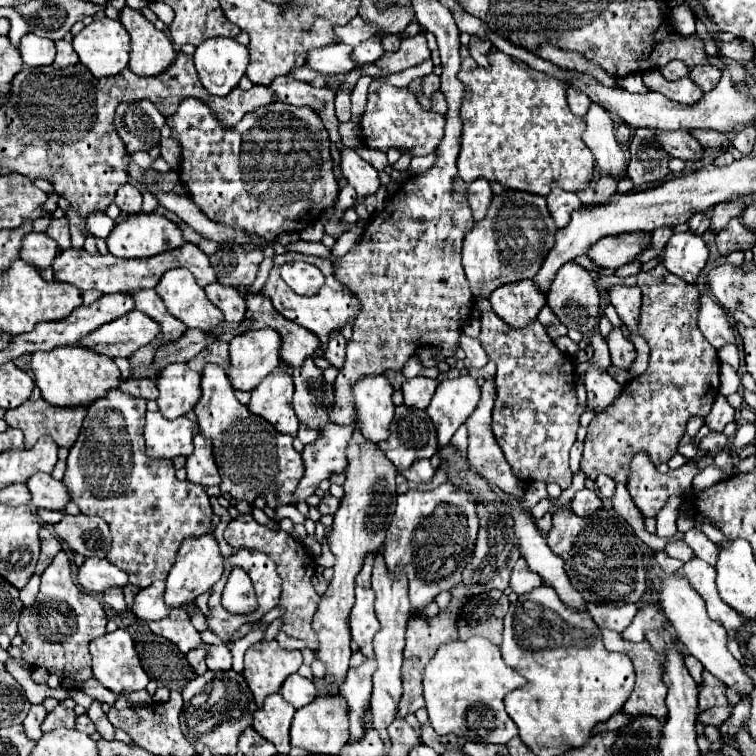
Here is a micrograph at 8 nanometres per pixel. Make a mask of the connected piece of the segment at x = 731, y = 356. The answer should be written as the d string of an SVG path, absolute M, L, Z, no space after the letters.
M735 344L719 350L719 360L725 362L725 364L729 364L735 372L739 372L739 354L737 354L737 346Z

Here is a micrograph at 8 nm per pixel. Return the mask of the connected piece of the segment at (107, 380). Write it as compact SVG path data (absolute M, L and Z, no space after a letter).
M61 346L49 352L35 352L31 370L43 398L57 408L89 406L97 398L107 396L107 392L117 388L121 382L121 372L111 358L95 354L83 346Z

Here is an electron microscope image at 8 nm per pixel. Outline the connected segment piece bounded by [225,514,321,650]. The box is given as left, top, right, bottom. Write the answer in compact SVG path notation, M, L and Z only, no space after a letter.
M243 514L237 520L231 520L231 524L225 530L225 540L237 540L237 548L261 550L261 552L265 552L267 556L271 556L275 560L277 572L283 578L283 594L281 594L281 600L279 600L279 606L285 608L283 632L293 636L293 638L305 640L311 650L317 650L319 648L319 640L317 640L317 634L311 628L311 618L313 618L313 614L315 614L315 610L319 606L319 598L321 596L317 592L313 592L311 578L315 574L315 568L313 568L315 562L305 552L303 544L297 542L293 536L289 536L283 530L271 532L267 526L257 524L251 514Z

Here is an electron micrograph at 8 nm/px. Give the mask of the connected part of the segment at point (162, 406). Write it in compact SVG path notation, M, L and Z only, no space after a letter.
M187 364L165 366L157 378L159 412L167 420L175 420L191 412L201 398L199 380L201 374L193 372Z

